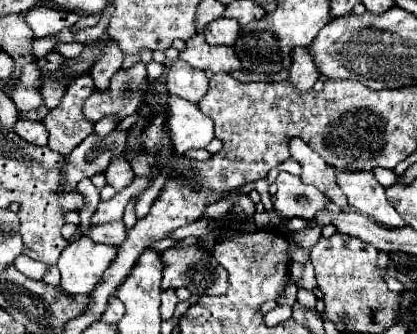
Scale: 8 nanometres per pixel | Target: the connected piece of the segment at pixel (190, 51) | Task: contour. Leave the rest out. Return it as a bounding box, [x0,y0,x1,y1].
[179,33,243,73]

